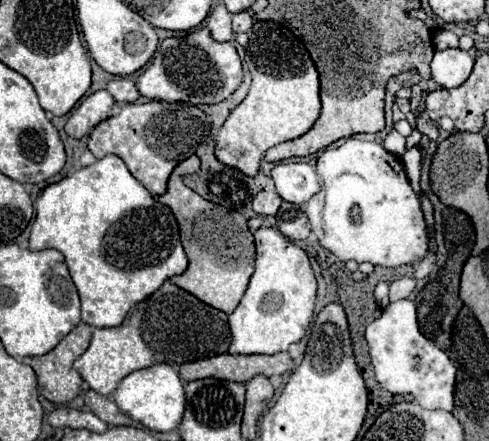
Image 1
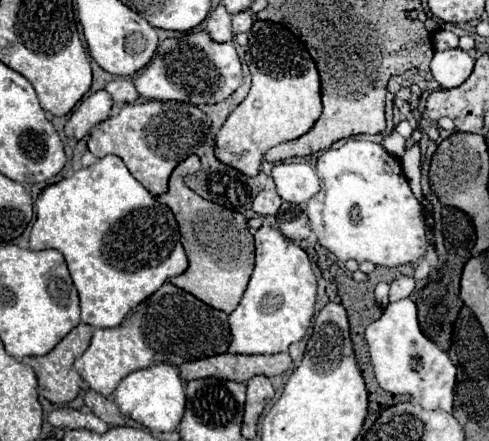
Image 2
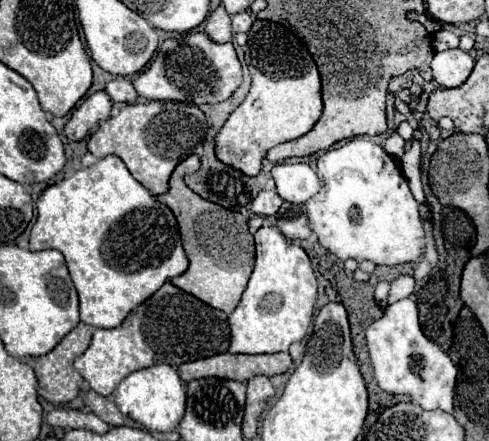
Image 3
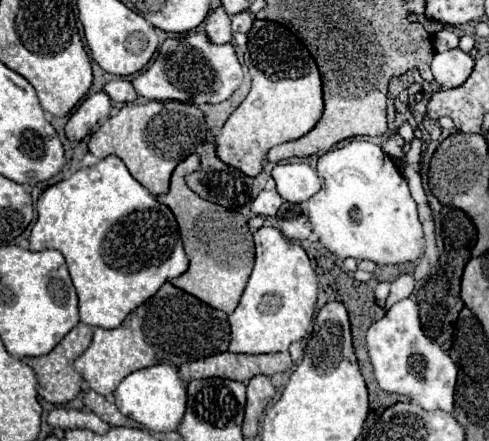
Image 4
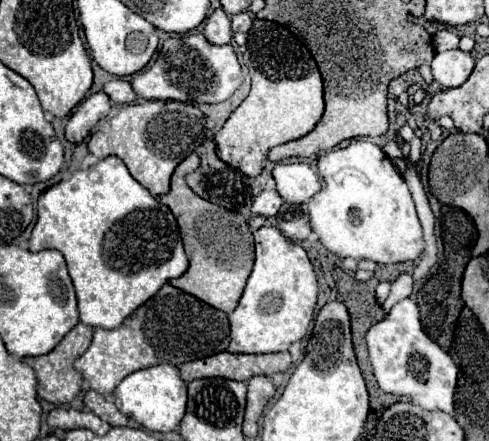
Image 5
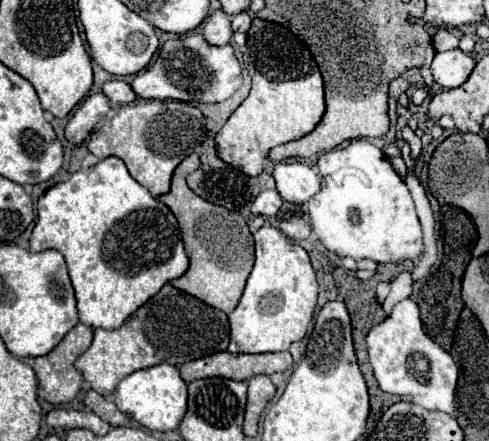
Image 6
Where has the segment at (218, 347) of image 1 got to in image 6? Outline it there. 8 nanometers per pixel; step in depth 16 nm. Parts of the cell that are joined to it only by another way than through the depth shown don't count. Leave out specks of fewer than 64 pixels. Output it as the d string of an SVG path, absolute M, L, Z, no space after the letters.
M166 284L136 314L132 314L118 330L96 328L90 348L74 362L74 366L82 372L84 380L90 384L92 390L96 390L102 396L110 396L114 392L114 388L118 386L118 382L136 370L150 368L150 366L156 366L162 362L172 364L172 366L180 366L184 362L226 350L228 340L230 340L230 328L228 328L228 316L224 312L220 312L220 310L204 304L202 300L174 288L172 284Z

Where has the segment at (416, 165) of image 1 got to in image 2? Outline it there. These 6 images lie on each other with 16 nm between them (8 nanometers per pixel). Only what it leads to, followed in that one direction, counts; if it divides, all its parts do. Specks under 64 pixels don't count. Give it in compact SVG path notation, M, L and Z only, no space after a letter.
M414 142L412 148L406 150L406 154L402 156L402 168L404 168L404 174L410 182L410 188L416 196L416 200L422 204L424 202L424 194L422 194L422 186L420 186L420 144Z

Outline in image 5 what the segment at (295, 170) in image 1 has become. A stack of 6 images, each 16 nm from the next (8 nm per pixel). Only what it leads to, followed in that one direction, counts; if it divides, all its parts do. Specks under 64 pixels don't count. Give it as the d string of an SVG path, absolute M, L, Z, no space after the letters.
M280 162L274 166L272 176L280 196L292 204L302 204L320 190L320 176L306 162Z

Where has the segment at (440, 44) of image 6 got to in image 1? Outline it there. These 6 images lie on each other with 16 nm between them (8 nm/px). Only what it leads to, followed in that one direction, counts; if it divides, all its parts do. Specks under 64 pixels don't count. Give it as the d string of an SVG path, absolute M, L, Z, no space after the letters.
M440 30L434 34L434 48L436 50L446 50L446 48L456 48L458 46L458 36L450 30Z

